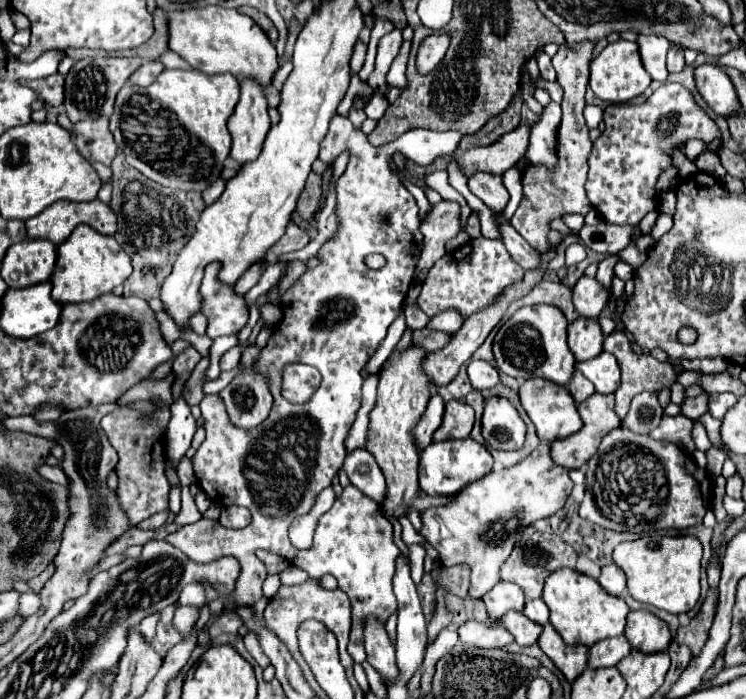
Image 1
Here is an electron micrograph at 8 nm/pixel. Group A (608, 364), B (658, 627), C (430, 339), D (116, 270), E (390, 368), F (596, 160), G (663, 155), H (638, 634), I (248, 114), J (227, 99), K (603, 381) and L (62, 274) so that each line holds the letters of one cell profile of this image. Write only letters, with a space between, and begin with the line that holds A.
A K
B H
C
D L
E
F G
I
J

